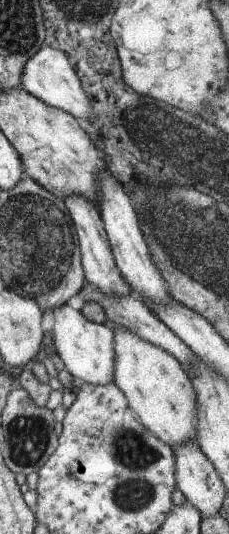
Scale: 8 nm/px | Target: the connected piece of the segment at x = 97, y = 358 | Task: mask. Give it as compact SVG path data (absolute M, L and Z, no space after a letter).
M65 303L52 310L53 326L48 332L50 344L59 354L65 369L76 381L104 385L114 380L114 332L108 324L99 324Z

